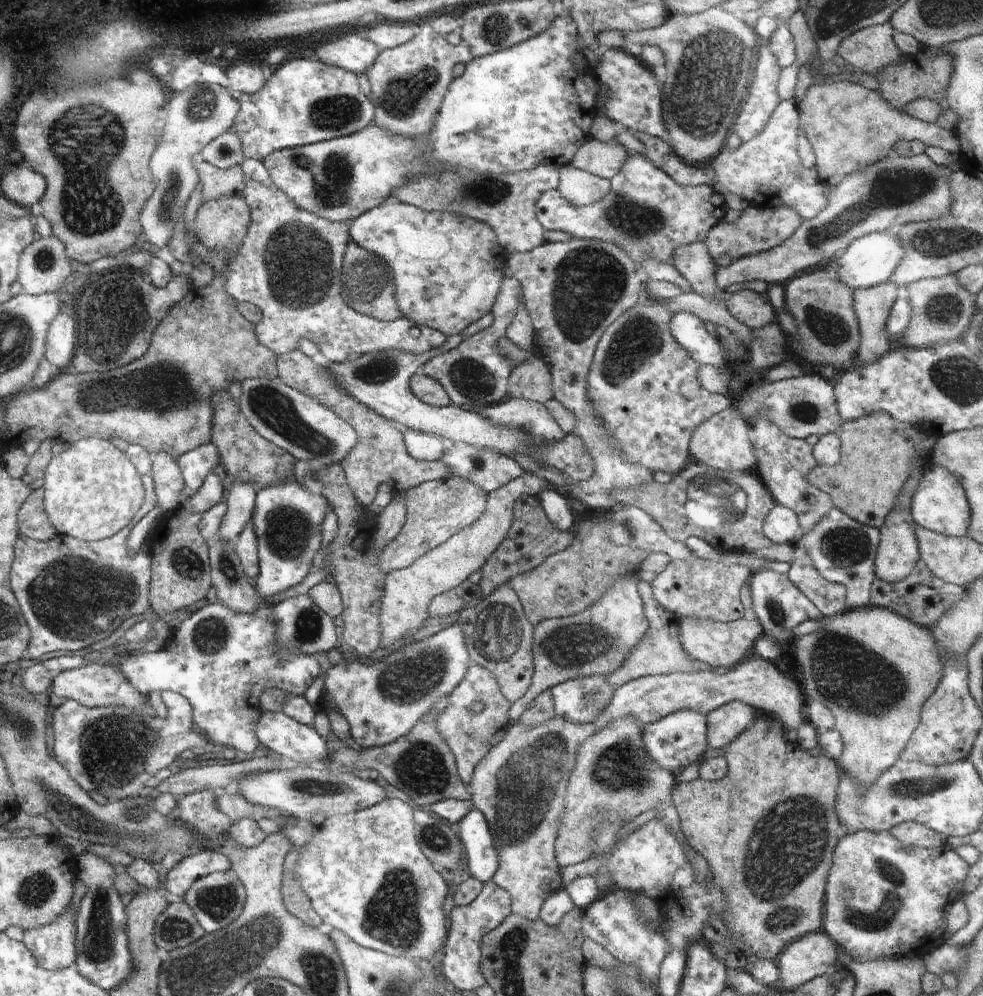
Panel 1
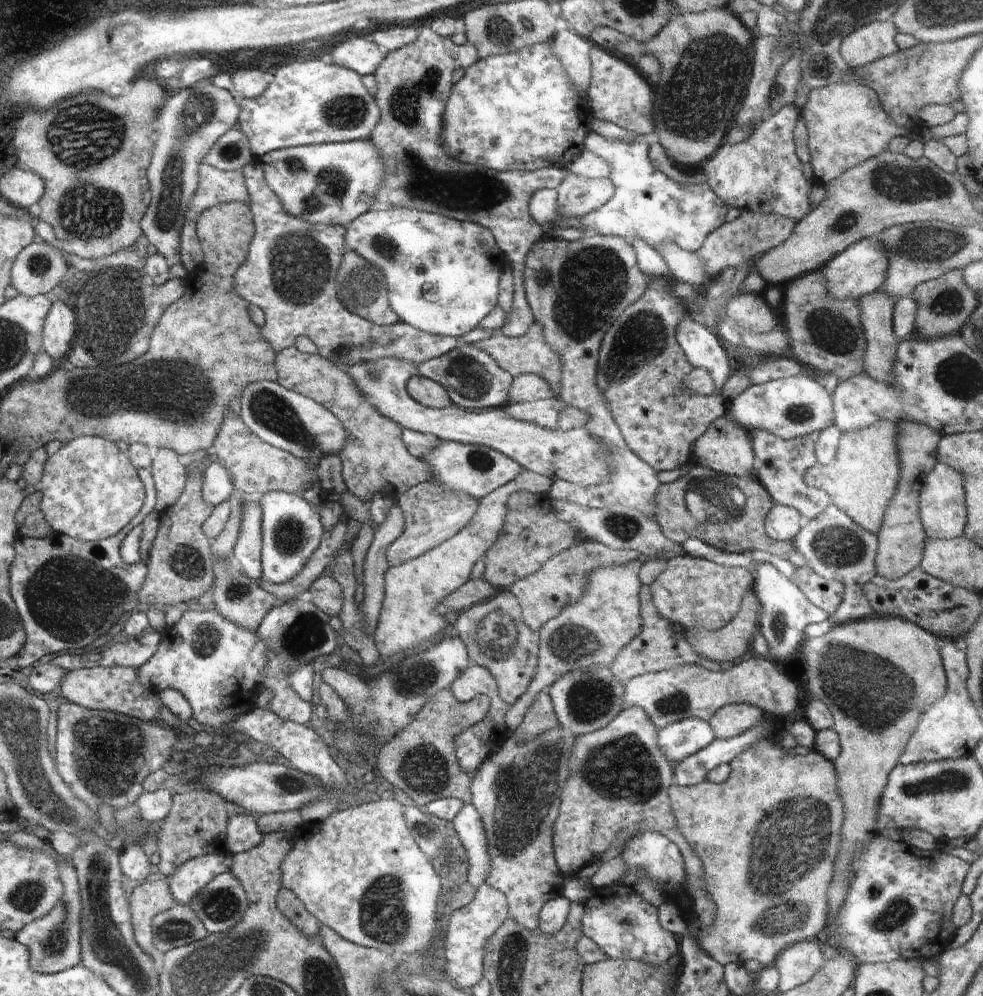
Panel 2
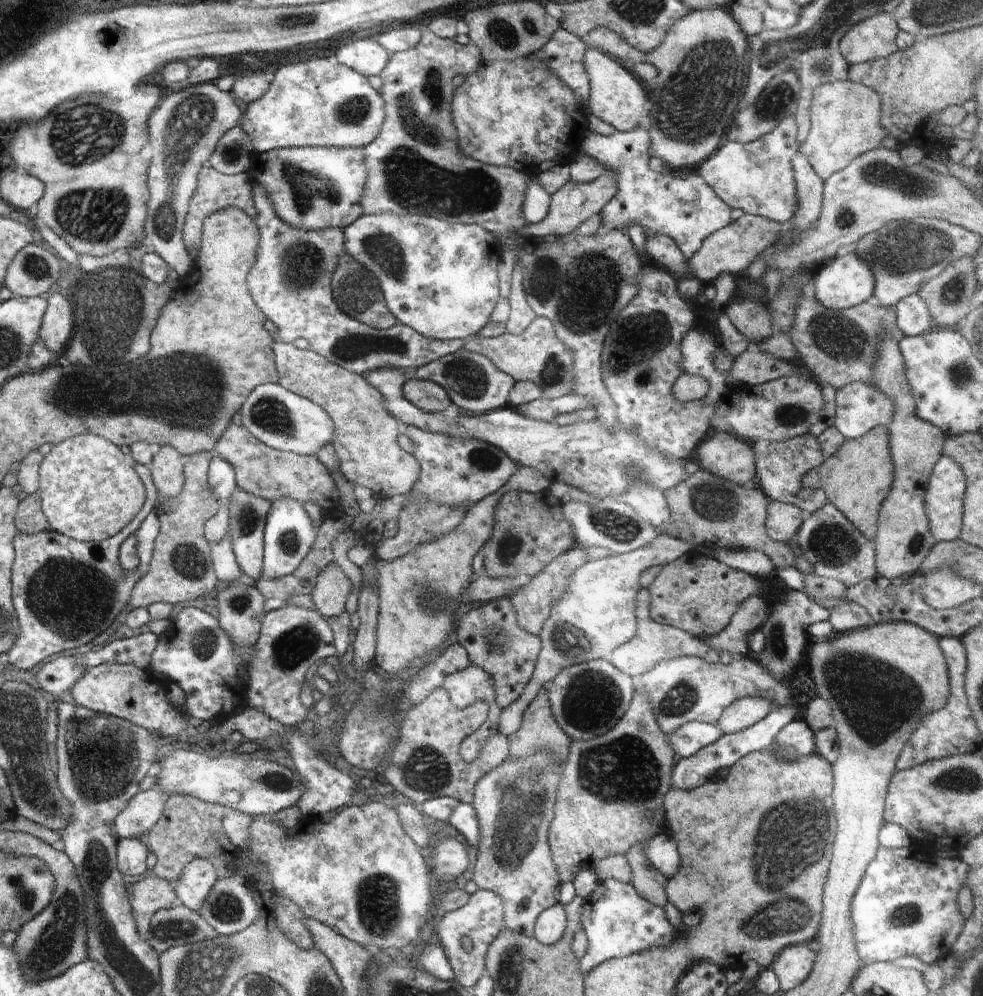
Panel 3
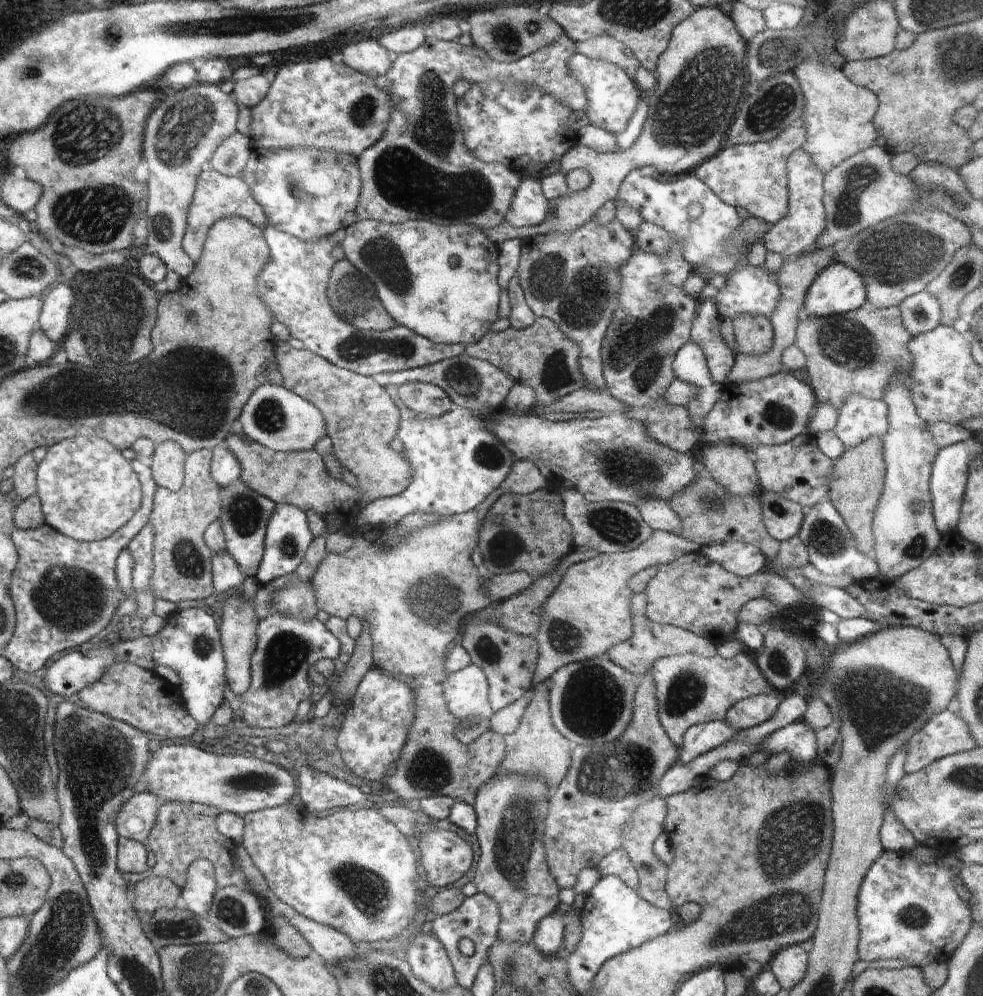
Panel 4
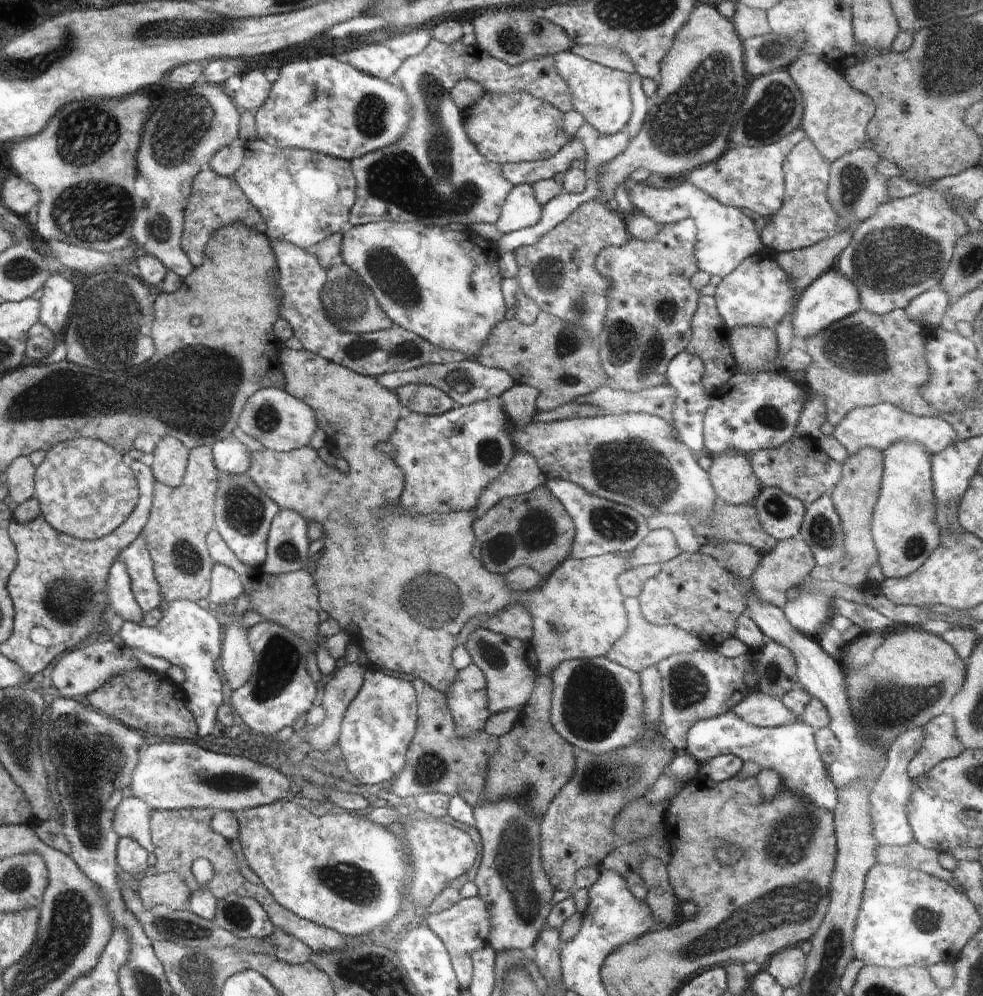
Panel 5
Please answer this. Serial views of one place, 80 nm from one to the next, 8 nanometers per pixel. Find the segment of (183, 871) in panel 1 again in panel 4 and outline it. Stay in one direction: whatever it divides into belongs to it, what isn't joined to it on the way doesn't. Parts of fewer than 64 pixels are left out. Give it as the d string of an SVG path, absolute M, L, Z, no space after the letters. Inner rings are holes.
M196 859L187 870L187 884L182 888L181 905L205 917L216 889L214 865L209 860Z

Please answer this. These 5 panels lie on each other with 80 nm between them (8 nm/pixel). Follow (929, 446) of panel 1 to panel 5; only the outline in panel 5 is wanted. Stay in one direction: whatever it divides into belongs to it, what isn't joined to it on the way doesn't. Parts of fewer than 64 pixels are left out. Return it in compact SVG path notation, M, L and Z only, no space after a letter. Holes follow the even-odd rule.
M866 447L856 452L855 455L849 455L841 465L840 480L830 495L845 534L845 558L827 567L816 565L811 570L808 580L837 580L844 584L860 586L866 580L871 580L867 574L867 568L877 562L877 548L870 536L870 524L873 517L872 510L874 510L874 504L878 500L878 492L881 489L883 452L874 452L872 448Z

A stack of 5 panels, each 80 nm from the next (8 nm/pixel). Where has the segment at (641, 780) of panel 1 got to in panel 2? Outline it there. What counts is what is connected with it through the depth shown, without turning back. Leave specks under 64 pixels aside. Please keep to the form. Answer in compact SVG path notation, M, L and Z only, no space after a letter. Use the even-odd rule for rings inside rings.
M642 708L620 711L613 720L614 722L594 732L576 737L572 744L569 775L562 786L559 817L554 823L553 851L556 864L564 874L564 878L576 878L577 872L583 866L598 858L615 843L620 830L626 830L632 824L639 824L638 834L645 830L659 832L668 836L674 844L678 844L684 859L686 880L694 900L695 913L700 920L699 928L708 930L715 924L718 909L711 894L705 888L707 878L704 864L698 855L694 856L692 848L688 848L688 843L682 838L679 826L676 826L676 820L672 816L669 788L673 785L675 771L657 746L657 728Z

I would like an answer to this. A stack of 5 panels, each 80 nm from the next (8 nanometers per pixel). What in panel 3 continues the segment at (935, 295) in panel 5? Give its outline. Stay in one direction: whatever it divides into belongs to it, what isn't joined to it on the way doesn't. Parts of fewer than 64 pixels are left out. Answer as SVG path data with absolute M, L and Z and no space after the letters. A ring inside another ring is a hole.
M918 294L908 295L894 305L896 324L904 337L913 337L936 328L925 300Z

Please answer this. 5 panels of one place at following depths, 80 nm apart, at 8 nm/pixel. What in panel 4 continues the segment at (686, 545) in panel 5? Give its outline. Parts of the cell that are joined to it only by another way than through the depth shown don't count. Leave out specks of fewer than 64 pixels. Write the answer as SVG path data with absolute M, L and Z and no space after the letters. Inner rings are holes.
M650 497L642 501L636 508L644 522L654 531L666 531L679 536L681 529L680 517L670 505L658 497Z

